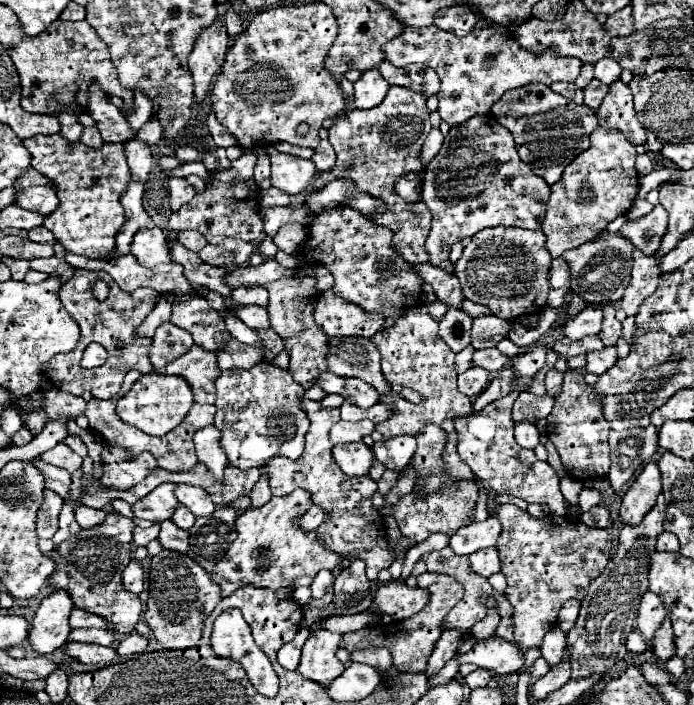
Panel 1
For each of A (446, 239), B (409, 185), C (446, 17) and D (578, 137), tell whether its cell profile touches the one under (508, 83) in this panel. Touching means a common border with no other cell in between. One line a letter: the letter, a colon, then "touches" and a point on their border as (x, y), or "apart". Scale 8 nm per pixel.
A: touches (468, 119)
B: apart
C: touches (453, 32)
D: touches (518, 87)

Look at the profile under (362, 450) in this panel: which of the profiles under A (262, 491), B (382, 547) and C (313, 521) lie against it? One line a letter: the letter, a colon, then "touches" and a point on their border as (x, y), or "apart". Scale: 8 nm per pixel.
A: apart
B: touches (340, 467)
C: apart

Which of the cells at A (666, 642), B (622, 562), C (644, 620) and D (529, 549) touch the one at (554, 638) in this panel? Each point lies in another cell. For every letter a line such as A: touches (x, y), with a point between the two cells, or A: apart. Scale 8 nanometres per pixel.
A: apart
B: touches (565, 642)
C: apart
D: touches (545, 634)

